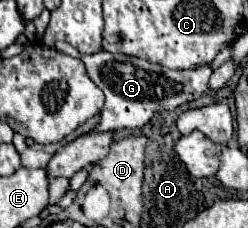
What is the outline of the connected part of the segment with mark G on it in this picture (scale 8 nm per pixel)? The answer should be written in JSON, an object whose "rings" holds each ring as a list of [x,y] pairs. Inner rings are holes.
{"rings":[[[100,51],[94,55],[80,57],[86,65],[90,79],[104,91],[106,103],[100,111],[102,121],[96,131],[114,131],[114,129],[136,129],[146,125],[154,113],[172,111],[184,103],[190,103],[208,91],[208,79],[212,75],[208,65],[202,65],[192,71],[172,71],[160,65],[154,65],[146,59]]]}

